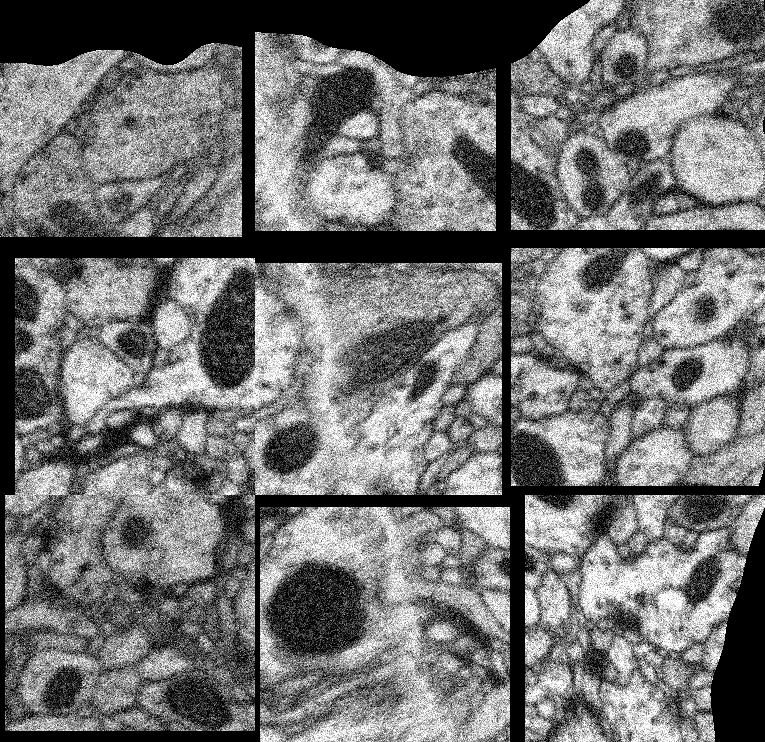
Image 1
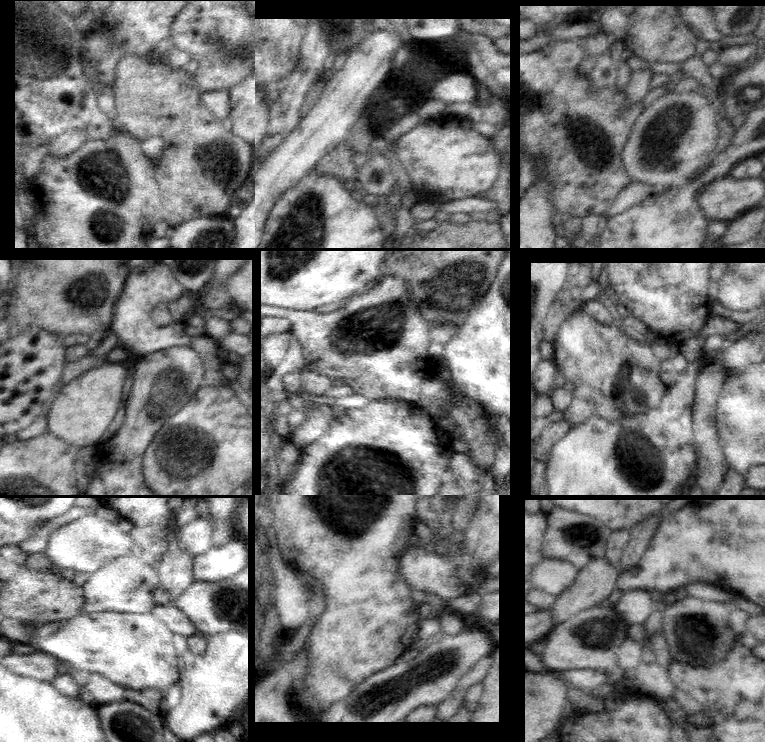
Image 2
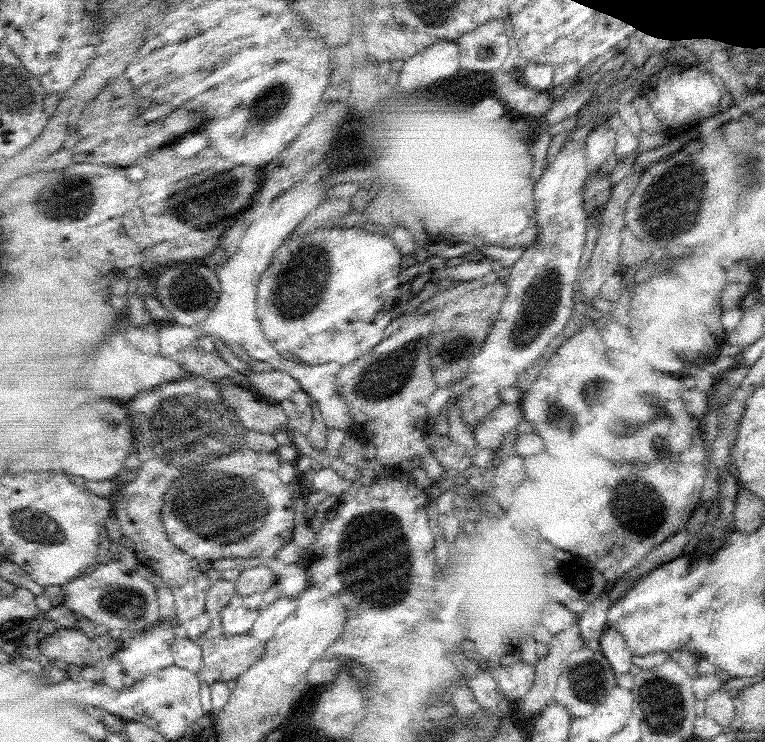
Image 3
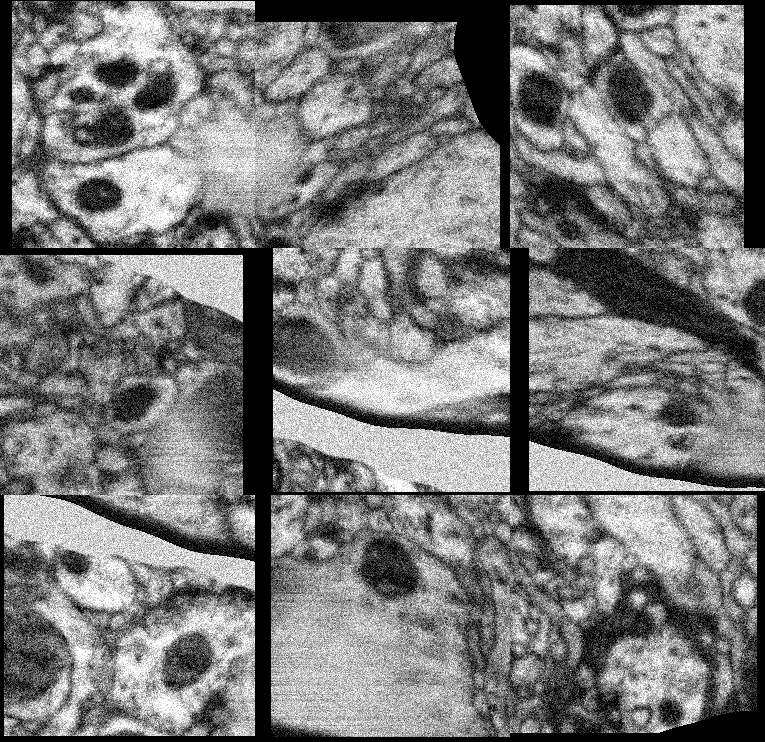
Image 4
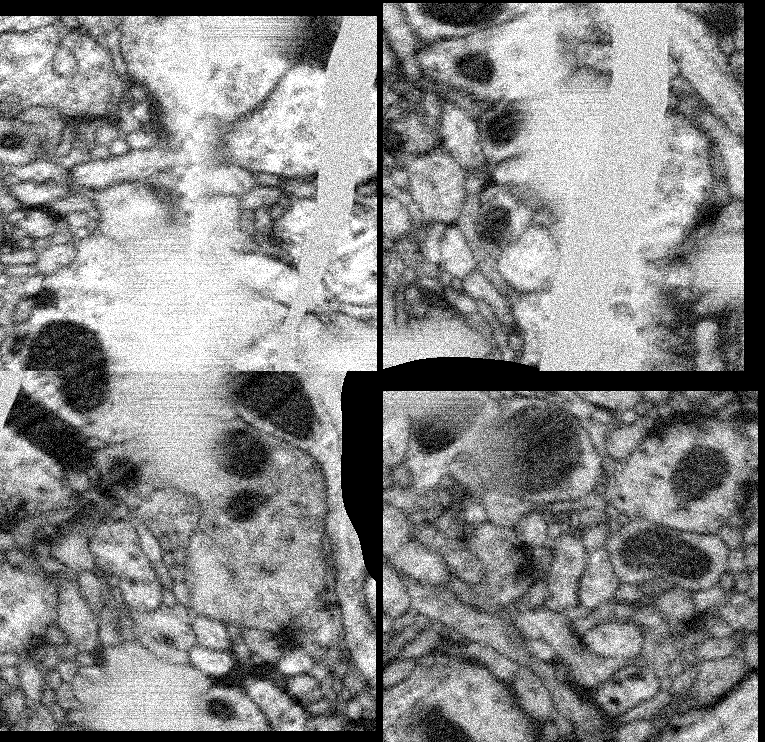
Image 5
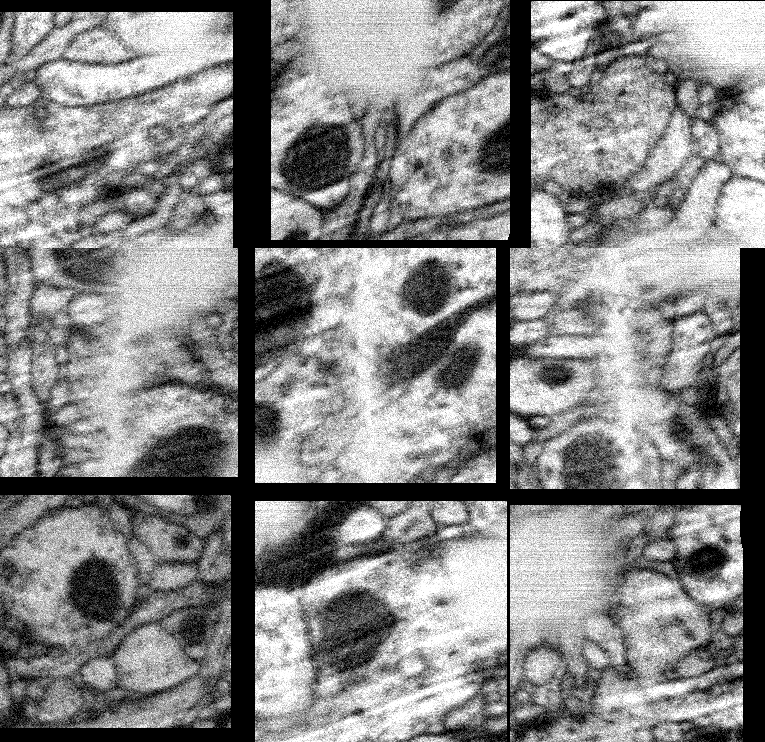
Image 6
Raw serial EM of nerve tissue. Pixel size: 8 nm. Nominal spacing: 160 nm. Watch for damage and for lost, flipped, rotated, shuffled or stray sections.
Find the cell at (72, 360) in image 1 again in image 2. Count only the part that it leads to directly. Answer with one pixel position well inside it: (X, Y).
(145, 288)

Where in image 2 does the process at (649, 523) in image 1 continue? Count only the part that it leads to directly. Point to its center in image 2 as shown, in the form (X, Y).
(761, 414)

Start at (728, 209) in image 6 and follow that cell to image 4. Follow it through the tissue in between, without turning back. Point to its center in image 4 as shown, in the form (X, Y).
(147, 190)

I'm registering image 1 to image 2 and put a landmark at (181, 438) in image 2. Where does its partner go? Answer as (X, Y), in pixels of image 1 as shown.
(136, 522)

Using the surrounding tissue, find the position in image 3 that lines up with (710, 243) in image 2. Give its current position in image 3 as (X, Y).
(745, 284)

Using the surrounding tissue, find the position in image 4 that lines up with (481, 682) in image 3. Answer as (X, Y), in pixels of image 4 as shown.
(522, 615)

